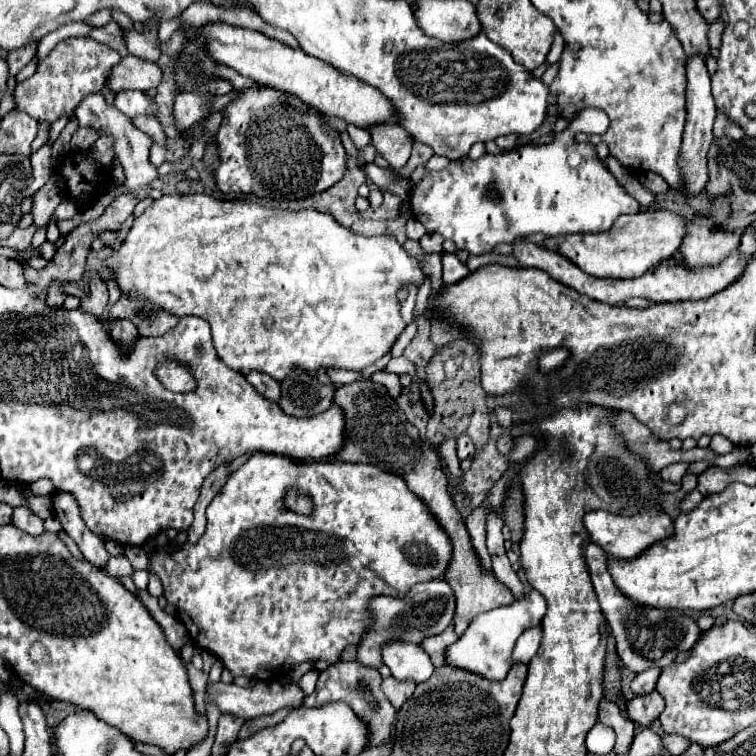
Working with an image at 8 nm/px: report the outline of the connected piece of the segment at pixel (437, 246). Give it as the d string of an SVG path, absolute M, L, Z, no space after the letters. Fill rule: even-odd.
M425 234L421 240L419 240L421 248L427 250L429 254L441 254L443 250L443 236L441 234Z

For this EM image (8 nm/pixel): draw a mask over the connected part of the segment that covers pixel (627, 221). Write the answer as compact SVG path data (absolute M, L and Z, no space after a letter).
M643 210L639 214L619 216L609 230L597 234L559 234L545 238L543 248L563 254L567 260L577 264L583 272L597 278L637 278L651 266L659 264L677 252L683 242L685 222L681 216L669 210Z

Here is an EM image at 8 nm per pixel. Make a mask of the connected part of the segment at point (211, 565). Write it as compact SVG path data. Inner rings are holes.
M253 454L235 474L231 474L227 478L225 486L219 490L219 494L209 504L207 532L203 534L203 540L199 540L197 544L183 544L179 548L171 548L171 544L165 548L159 548L157 554L151 556L151 560L149 560L151 562L149 570L159 574L167 602L177 604L179 618L183 620L183 624L187 624L185 628L187 628L189 636L195 642L199 642L201 648L213 652L231 670L231 674L235 678L237 676L255 676L259 680L273 682L273 680L285 680L287 674L293 670L293 666L297 666L305 660L337 662L339 654L349 644L357 644L359 638L363 636L363 632L367 630L367 624L371 620L369 600L373 596L403 598L411 590L411 586L415 586L419 582L433 580L433 578L443 578L449 568L451 554L453 554L451 538L441 528L441 524L437 522L433 512L425 506L425 502L407 488L403 478L399 478L391 472L385 472L381 468L375 468L371 464L347 464L347 462L325 460L325 462L311 462L311 464L299 462L299 466L297 466L297 462L291 462L289 458L283 458L283 456ZM289 488L299 488L299 490L311 494L313 504L315 504L315 510L311 516L295 514L283 506L283 496Z

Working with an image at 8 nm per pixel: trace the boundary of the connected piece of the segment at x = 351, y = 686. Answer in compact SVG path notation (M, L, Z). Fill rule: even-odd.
M337 662L319 674L317 690L313 696L323 698L323 702L339 702L339 700L347 702L355 712L359 712L361 718L367 718L367 722L371 722L371 730L373 730L373 738L371 738L369 746L375 746L375 744L383 744L391 738L391 728L393 728L393 720L395 720L395 708L391 706L391 702L387 702L385 694L381 692L381 682L383 682L383 678L375 668L363 666L361 662Z

